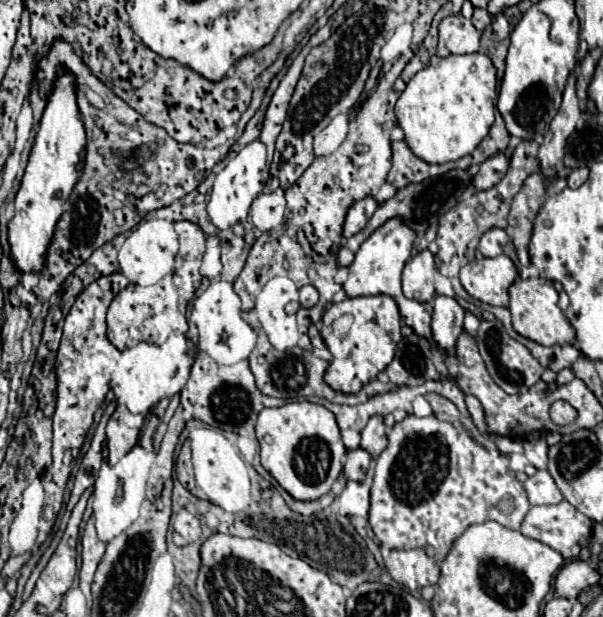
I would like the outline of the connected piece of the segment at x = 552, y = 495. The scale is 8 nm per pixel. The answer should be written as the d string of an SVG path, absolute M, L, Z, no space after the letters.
M541 469L527 479L525 491L531 505L557 505L563 501L563 495L547 469Z

